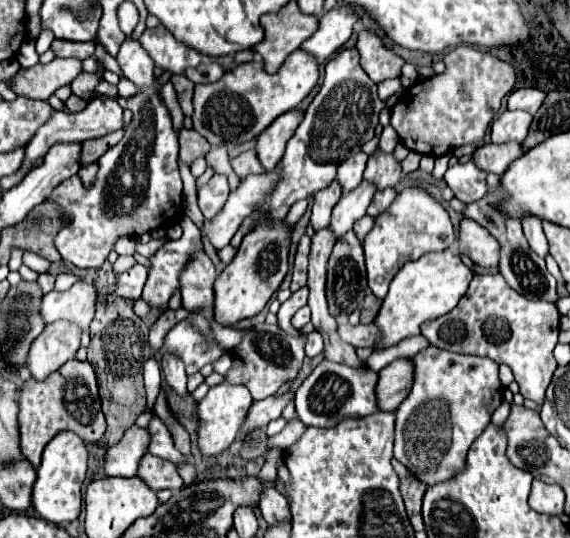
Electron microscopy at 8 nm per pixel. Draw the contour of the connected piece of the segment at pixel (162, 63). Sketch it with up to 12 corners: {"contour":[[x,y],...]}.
{"contour":[[161,26],[139,44],[155,66],[171,74],[197,68],[199,52],[177,44]]}

